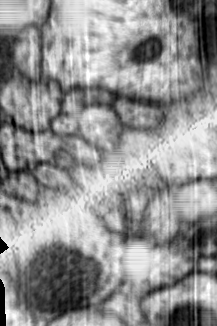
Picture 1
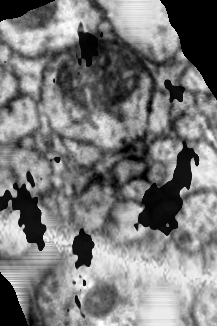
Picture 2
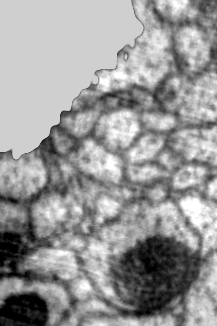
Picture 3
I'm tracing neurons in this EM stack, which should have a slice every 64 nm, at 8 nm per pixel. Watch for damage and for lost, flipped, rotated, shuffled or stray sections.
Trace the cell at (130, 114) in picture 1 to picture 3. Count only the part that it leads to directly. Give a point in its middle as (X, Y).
(81, 125)

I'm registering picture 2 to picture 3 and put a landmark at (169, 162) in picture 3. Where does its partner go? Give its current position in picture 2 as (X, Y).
(157, 171)

